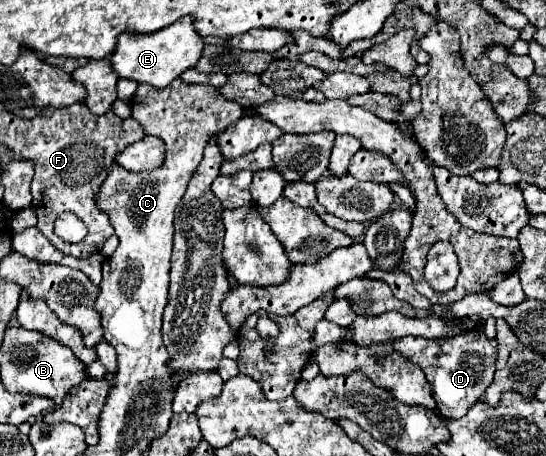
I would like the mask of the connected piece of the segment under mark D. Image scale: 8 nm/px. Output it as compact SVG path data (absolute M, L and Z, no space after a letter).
M475 327L469 333L455 335L451 339L419 339L419 337L403 337L395 343L385 345L371 345L369 351L375 351L377 355L389 355L393 351L399 351L409 361L419 365L431 385L433 399L437 403L437 409L447 419L459 419L463 417L473 403L477 403L485 389L493 381L495 373L495 359L497 359L497 341L489 341L481 327Z

